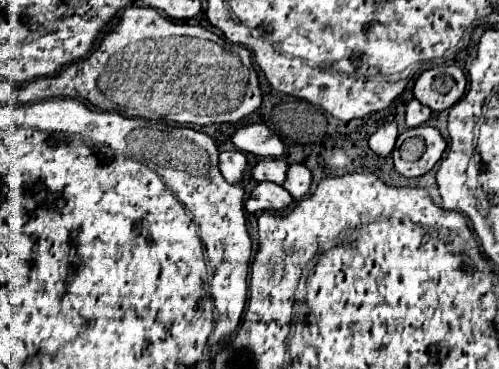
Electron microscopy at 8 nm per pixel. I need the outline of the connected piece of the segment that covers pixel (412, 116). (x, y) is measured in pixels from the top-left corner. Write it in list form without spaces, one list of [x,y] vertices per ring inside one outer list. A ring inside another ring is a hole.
[[[412,99],[406,105],[406,125],[408,127],[420,127],[428,121],[428,117],[430,117],[430,109],[418,103],[418,99]]]

